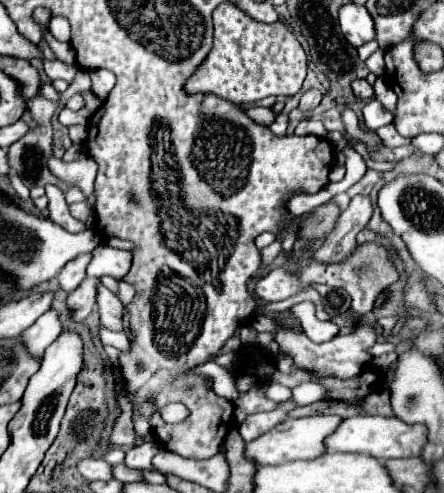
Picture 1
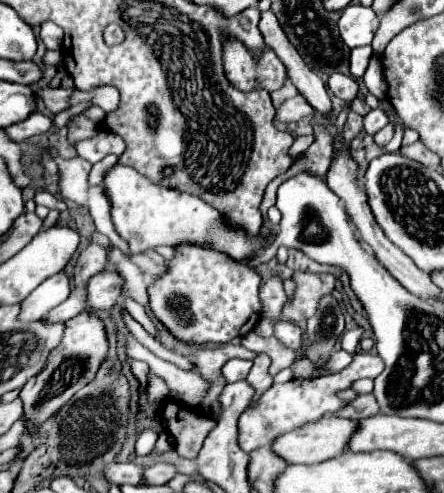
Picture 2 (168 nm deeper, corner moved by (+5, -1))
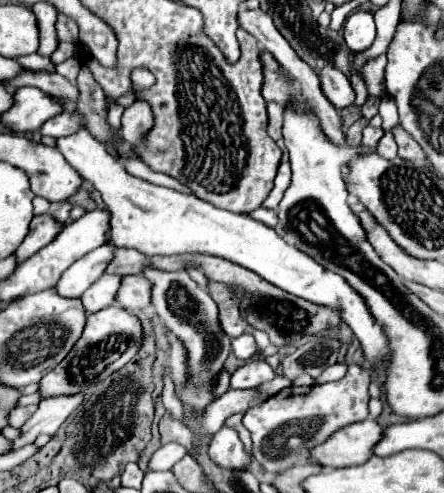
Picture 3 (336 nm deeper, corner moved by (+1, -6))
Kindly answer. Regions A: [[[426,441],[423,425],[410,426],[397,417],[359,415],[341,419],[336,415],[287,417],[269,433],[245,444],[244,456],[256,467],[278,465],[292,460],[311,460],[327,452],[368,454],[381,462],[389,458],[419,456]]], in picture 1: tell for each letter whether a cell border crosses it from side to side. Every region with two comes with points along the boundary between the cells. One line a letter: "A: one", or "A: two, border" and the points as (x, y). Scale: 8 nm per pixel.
A: two, border (342, 419), (339, 425), (324, 439), (323, 444), (326, 450)

